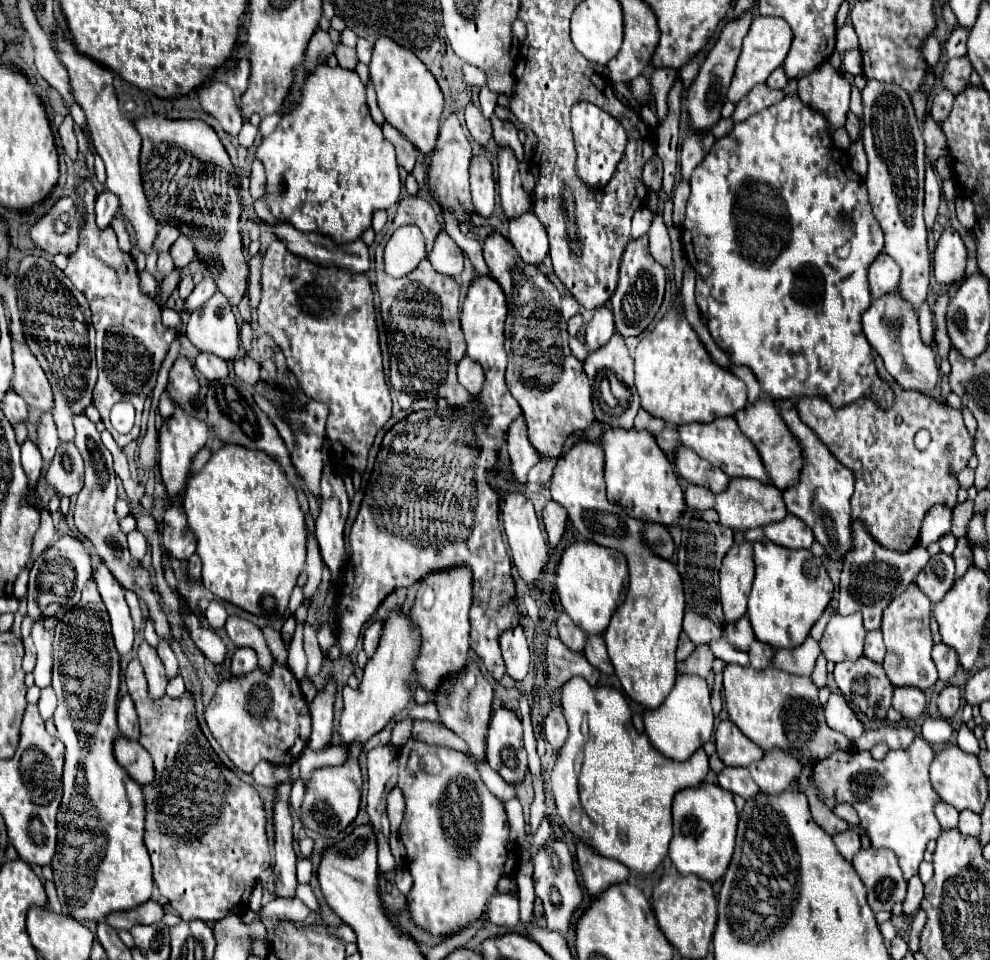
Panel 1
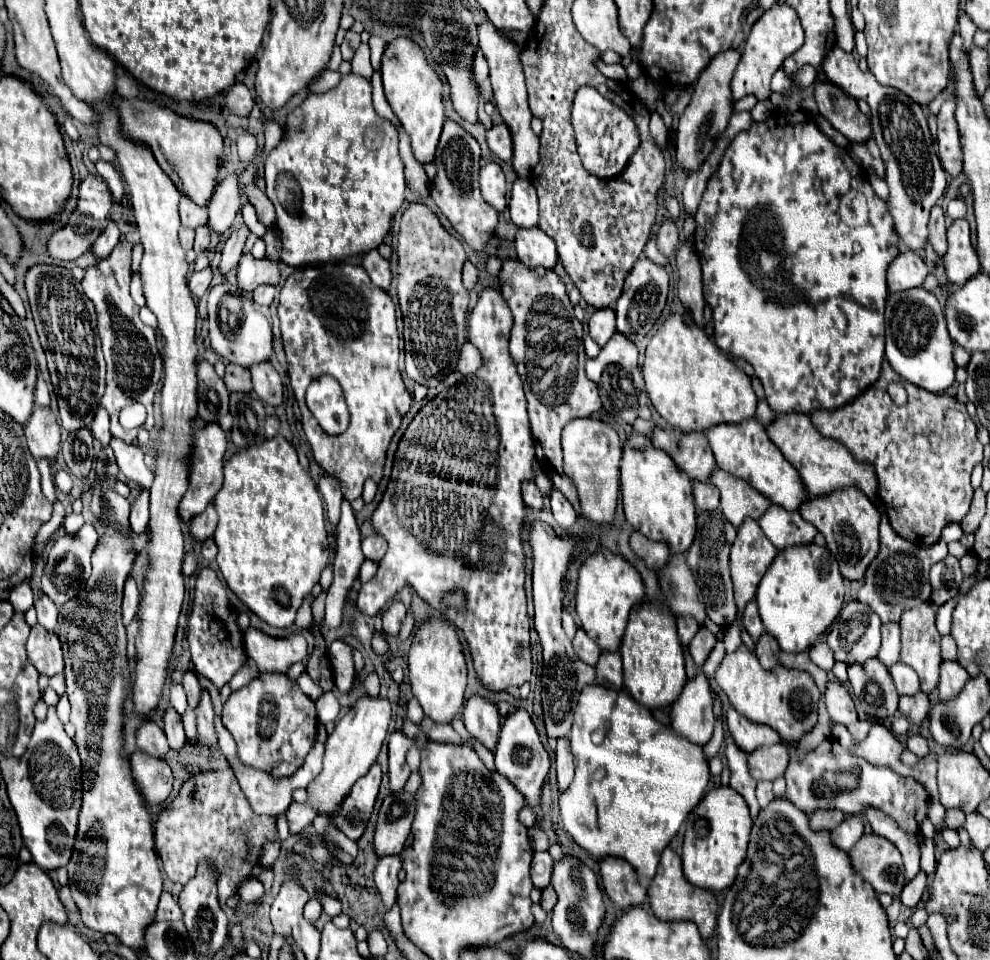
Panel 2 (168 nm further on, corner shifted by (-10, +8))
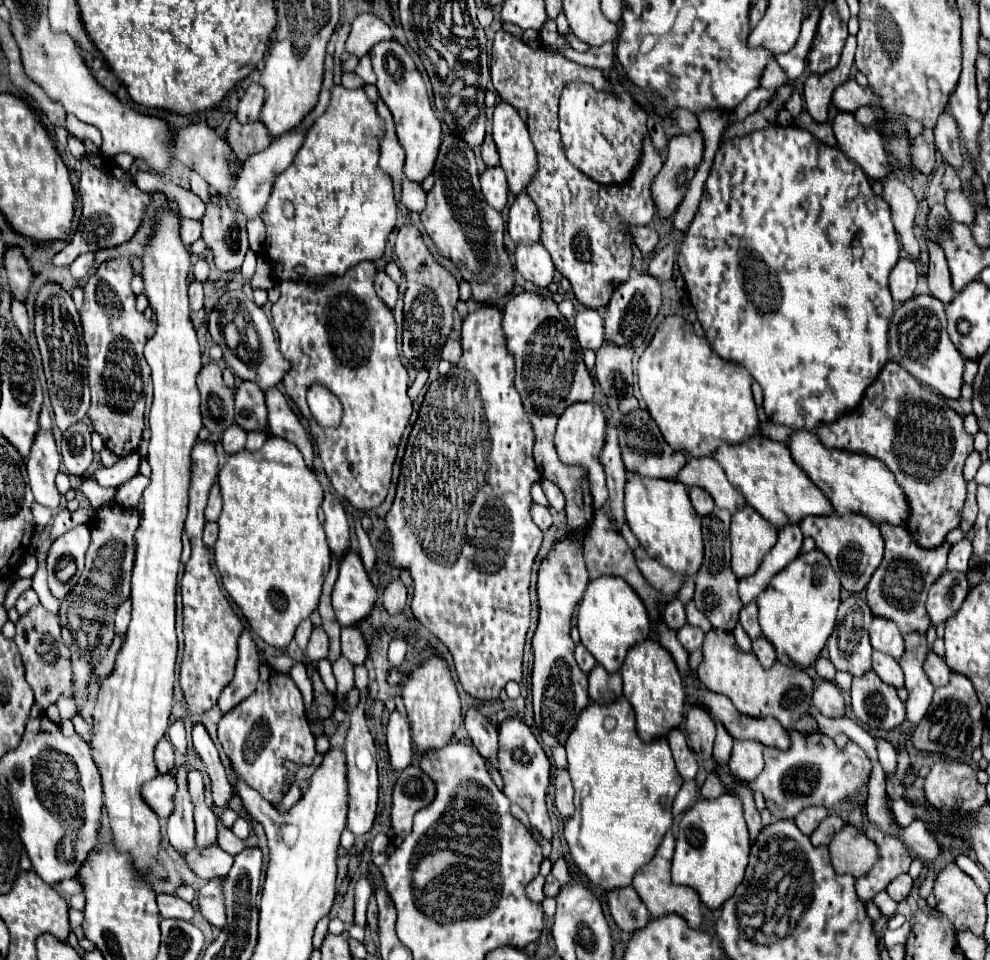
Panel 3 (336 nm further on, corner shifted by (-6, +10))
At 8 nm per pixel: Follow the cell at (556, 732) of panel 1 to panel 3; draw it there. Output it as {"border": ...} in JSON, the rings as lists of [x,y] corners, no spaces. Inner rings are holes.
{"border":[[[559,769],[557,777],[555,777],[555,807],[557,807],[557,811],[559,811],[563,821],[571,819],[573,813],[575,813],[575,807],[573,807],[573,785],[571,785],[569,773],[565,769]]]}

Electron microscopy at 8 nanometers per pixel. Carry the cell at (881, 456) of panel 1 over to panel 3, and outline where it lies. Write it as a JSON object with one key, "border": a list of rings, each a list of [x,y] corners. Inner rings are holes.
{"border":[[[889,361],[879,373],[877,381],[867,389],[859,407],[853,413],[839,417],[831,425],[819,425],[817,437],[827,449],[863,453],[867,457],[881,459],[887,465],[887,469],[893,471],[897,483],[903,487],[909,499],[911,513],[907,531],[913,533],[917,545],[923,545],[925,549],[939,547],[945,541],[947,533],[959,525],[967,493],[963,481],[963,465],[969,453],[973,453],[973,437],[965,431],[963,419],[947,405],[947,401],[931,387],[925,387],[919,381],[915,381],[915,377],[911,377],[901,365]]]}

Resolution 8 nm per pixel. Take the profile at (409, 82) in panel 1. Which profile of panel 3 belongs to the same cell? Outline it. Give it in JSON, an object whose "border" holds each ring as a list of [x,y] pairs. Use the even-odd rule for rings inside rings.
{"border":[[[393,39],[377,43],[369,51],[369,57],[371,57],[373,71],[377,75],[379,97],[389,107],[393,121],[395,121],[397,139],[399,139],[401,147],[405,149],[405,175],[409,181],[423,183],[423,179],[427,175],[431,175],[431,171],[433,171],[437,151],[441,145],[441,123],[437,121],[437,117],[431,109],[427,89],[421,87],[423,79],[415,67],[413,59],[409,57],[409,53],[403,49],[401,43],[393,41]]]}

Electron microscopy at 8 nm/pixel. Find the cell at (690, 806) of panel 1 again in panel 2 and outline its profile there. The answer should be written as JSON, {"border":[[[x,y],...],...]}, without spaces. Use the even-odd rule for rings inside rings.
{"border":[[[729,785],[713,787],[685,821],[685,841],[681,859],[687,881],[695,887],[711,891],[723,891],[731,887],[737,875],[737,867],[743,863],[747,853],[749,831],[751,817],[745,799]]]}

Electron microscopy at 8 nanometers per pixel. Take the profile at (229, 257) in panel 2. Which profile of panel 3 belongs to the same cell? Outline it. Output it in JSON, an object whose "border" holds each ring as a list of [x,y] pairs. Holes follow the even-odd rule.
{"border":[[[295,131],[295,133],[287,133],[279,139],[275,139],[265,151],[259,151],[255,155],[249,157],[245,169],[241,171],[239,179],[237,179],[237,187],[235,187],[235,197],[231,199],[231,207],[235,211],[241,211],[245,213],[245,217],[255,217],[263,211],[263,205],[267,203],[269,199],[269,193],[273,189],[273,183],[275,183],[275,177],[279,173],[283,173],[287,169],[287,165],[291,165],[291,161],[295,159],[295,153],[301,149],[303,145],[303,139],[305,139],[305,133],[307,131]]]}

